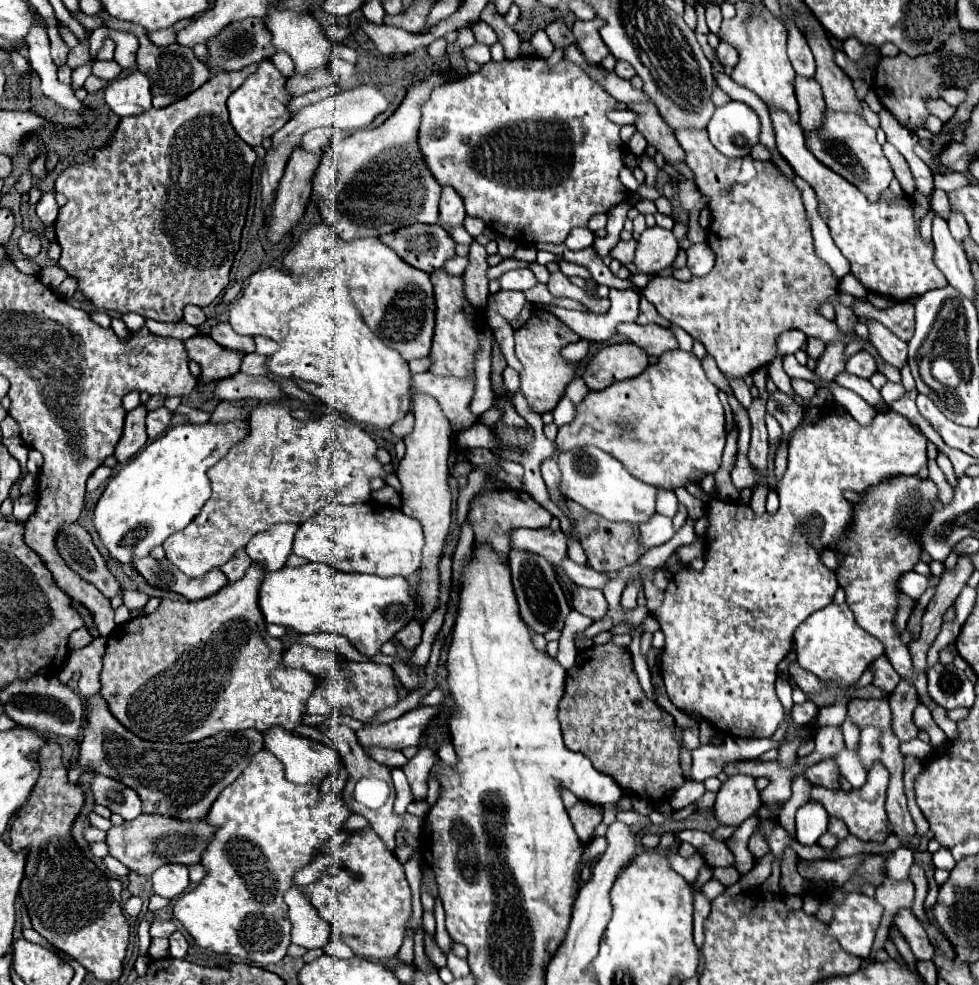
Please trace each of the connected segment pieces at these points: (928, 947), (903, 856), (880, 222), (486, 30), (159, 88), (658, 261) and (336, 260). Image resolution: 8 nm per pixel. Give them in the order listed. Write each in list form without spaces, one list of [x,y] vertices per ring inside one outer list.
[[[902,910],[894,924],[898,926],[898,930],[902,932],[902,936],[906,938],[906,942],[910,944],[916,960],[932,960],[934,958],[934,948],[924,932],[924,928],[916,922],[916,918],[908,912],[908,910]]]
[[[898,848],[890,860],[886,860],[888,876],[894,880],[906,880],[910,876],[910,869],[914,862],[914,852],[910,848]]]
[[[772,112],[770,116],[780,154],[788,160],[794,172],[814,188],[818,200],[828,206],[828,228],[832,238],[850,262],[850,274],[854,274],[866,290],[888,296],[896,302],[908,302],[914,296],[948,284],[934,264],[934,246],[920,236],[910,196],[894,196],[892,190],[886,190],[876,202],[868,202],[860,190],[828,170],[806,150],[802,128],[794,124],[786,112]]]
[[[480,21],[472,26],[472,31],[476,41],[492,46],[497,42],[497,35],[495,31],[485,22]]]
[[[98,12],[96,16],[104,22],[104,26],[108,26],[112,30],[120,30],[120,32],[132,32],[138,38],[140,48],[138,48],[136,64],[150,78],[150,84],[152,84],[152,106],[154,108],[164,108],[164,106],[170,106],[172,102],[176,102],[180,98],[186,98],[190,92],[194,92],[196,88],[200,88],[210,78],[210,70],[194,56],[192,48],[188,48],[188,46],[176,46],[176,44],[156,46],[148,38],[148,32],[142,30],[142,26],[108,18],[108,14],[104,14],[104,12]]]
[[[660,226],[646,228],[638,238],[634,264],[642,272],[660,272],[674,264],[680,246],[670,230]]]
[[[320,222],[302,232],[298,244],[284,256],[284,266],[294,274],[344,268],[354,276],[354,284],[350,284],[350,288],[368,328],[378,338],[382,338],[386,346],[398,350],[406,362],[430,354],[436,322],[436,298],[430,274],[408,266],[392,248],[388,248],[378,238],[344,242],[336,236],[332,226]]]

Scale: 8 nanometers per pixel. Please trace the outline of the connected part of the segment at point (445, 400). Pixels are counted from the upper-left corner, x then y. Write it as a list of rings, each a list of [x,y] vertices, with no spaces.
[[[422,372],[412,376],[412,386],[418,392],[426,392],[438,400],[446,418],[452,422],[454,432],[466,430],[476,424],[476,416],[470,410],[476,382],[456,376],[436,376],[432,372]]]

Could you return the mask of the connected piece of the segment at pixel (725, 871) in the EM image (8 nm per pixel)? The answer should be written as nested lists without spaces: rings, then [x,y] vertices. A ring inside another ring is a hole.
[[[728,866],[728,868],[716,868],[712,878],[718,880],[722,886],[734,886],[740,880],[740,874],[734,866]]]

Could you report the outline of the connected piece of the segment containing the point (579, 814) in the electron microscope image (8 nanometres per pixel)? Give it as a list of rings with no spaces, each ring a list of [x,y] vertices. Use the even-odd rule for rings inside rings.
[[[578,800],[572,808],[568,808],[568,816],[574,824],[580,842],[590,844],[590,840],[594,838],[594,828],[602,822],[602,808],[592,802]]]

